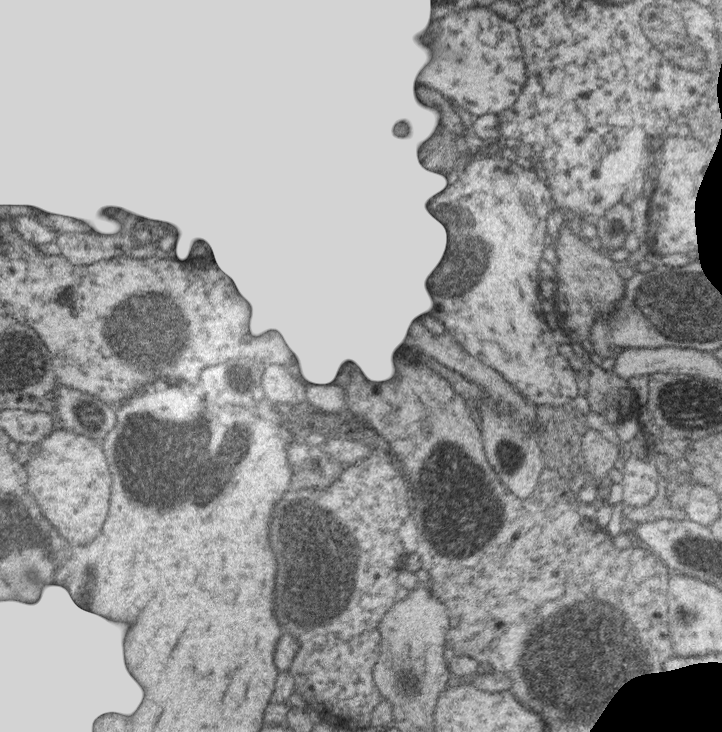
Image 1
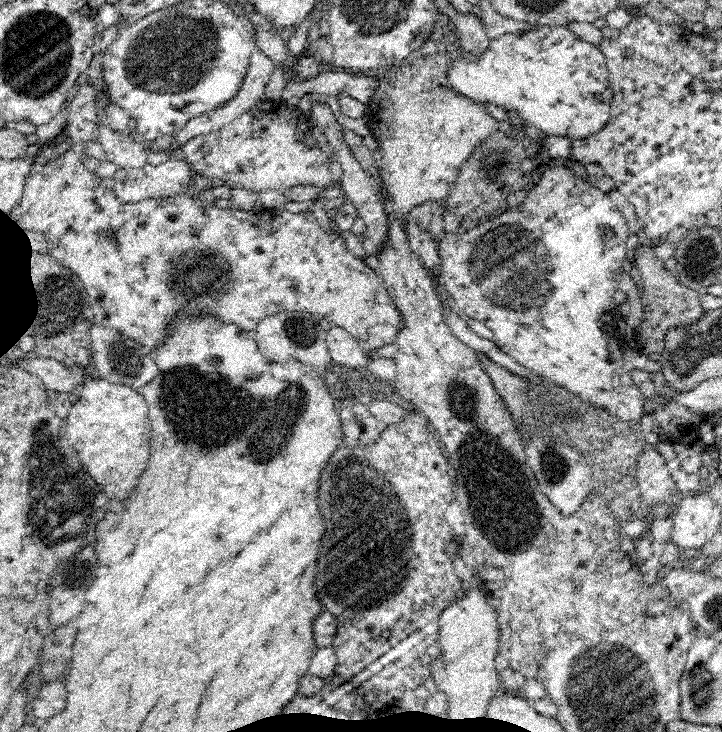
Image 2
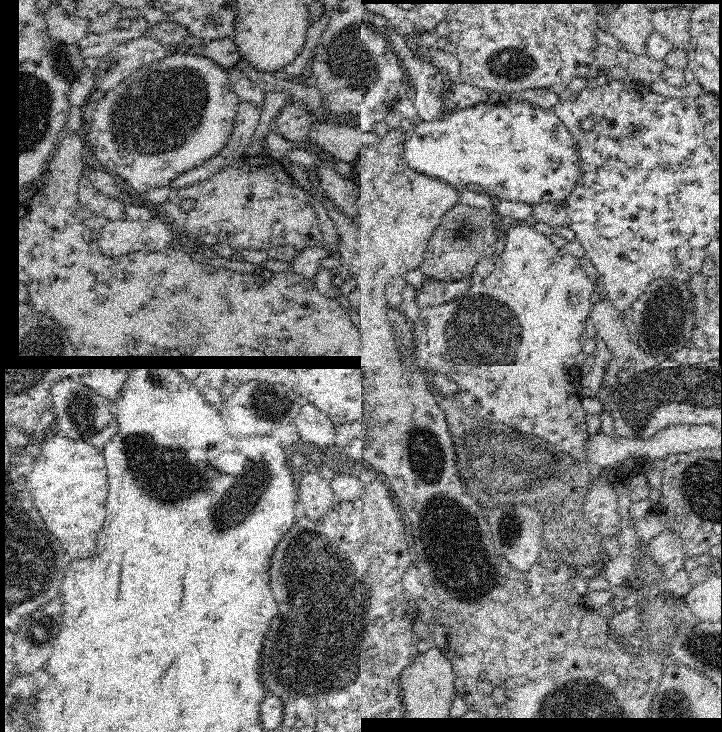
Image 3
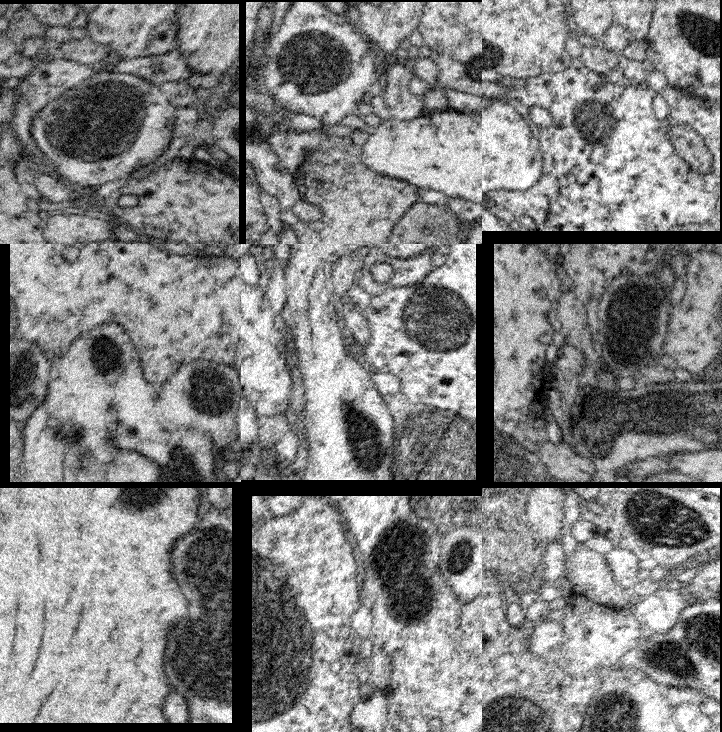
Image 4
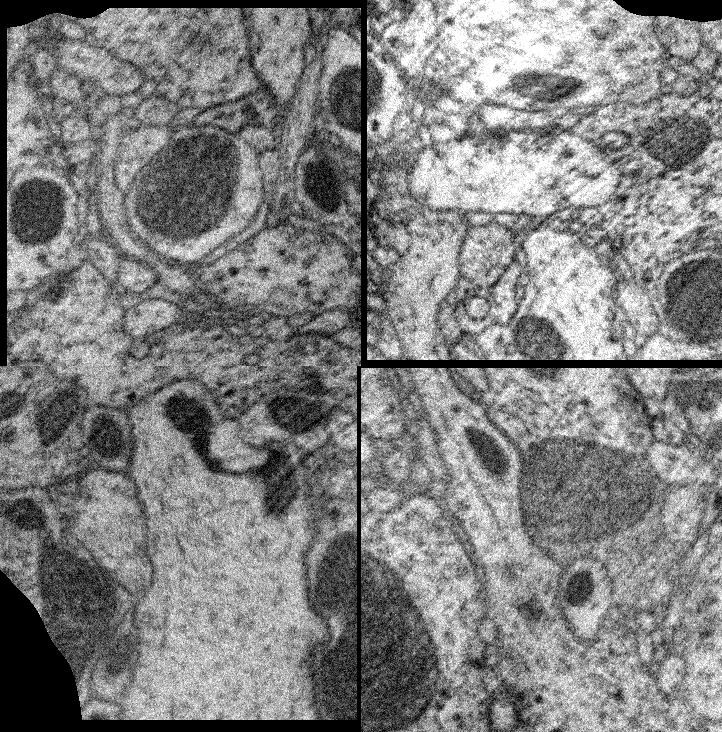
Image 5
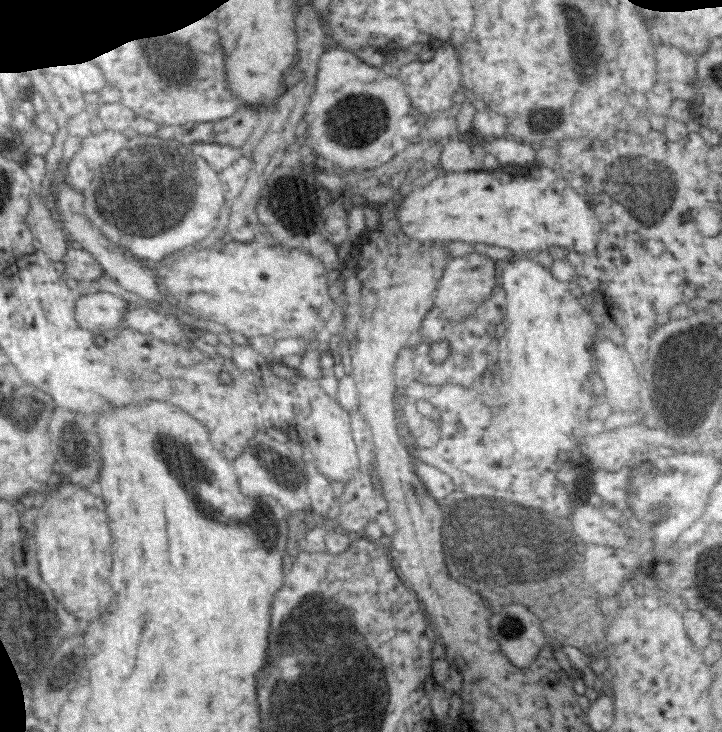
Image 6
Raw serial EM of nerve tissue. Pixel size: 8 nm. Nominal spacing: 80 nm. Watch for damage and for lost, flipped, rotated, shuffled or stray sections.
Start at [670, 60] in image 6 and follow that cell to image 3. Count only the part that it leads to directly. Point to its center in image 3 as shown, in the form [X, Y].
[674, 24]

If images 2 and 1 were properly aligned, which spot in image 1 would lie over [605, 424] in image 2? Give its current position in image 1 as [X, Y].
[548, 408]

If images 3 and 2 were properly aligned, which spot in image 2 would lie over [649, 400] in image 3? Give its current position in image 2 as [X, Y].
[692, 357]

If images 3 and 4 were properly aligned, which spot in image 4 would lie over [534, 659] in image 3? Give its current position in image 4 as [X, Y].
[474, 684]

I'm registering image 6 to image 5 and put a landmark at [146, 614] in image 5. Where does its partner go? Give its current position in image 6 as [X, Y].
[89, 640]

